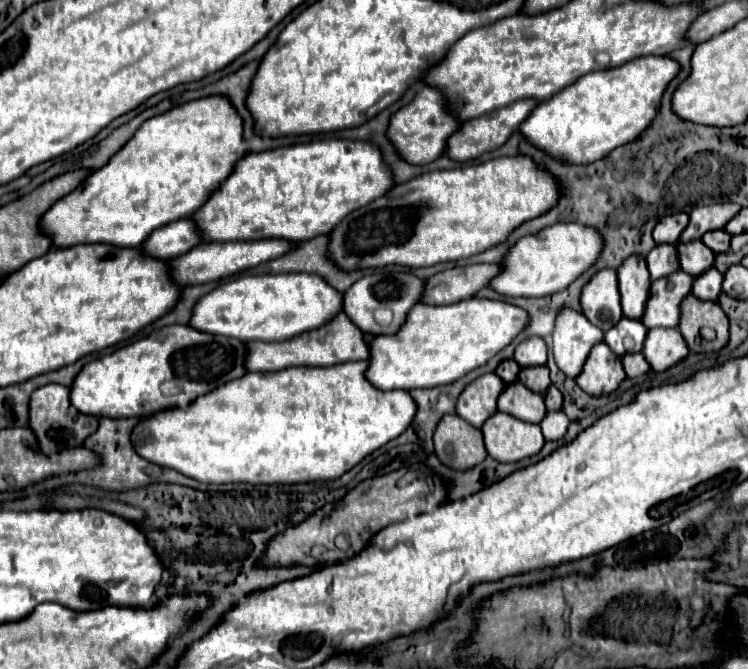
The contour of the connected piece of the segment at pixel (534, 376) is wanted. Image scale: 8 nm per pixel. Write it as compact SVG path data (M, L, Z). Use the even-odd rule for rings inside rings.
M547 366L521 368L521 372L519 372L519 382L525 384L527 388L531 388L533 392L545 394L545 390L547 390L549 384L551 384L551 380L549 380L549 368L547 368Z

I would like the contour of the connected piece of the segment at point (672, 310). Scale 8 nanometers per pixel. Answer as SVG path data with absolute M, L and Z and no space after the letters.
M683 270L653 280L641 322L647 328L677 328L681 300L689 294L691 284L693 278Z

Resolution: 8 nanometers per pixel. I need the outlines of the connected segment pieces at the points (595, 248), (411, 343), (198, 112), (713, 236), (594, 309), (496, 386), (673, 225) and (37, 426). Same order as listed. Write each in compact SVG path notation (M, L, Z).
M553 224L543 228L533 236L519 238L503 256L501 272L491 278L489 288L503 296L525 296L537 298L553 292L561 292L567 288L577 276L581 276L593 260L597 260L597 252L601 250L601 236L593 232L589 226L581 224Z
M467 298L447 306L417 304L409 310L397 334L373 338L365 376L379 390L413 390L451 384L493 358L521 328L525 328L525 312L501 300Z
M209 96L179 104L165 114L145 120L133 138L117 154L113 154L103 168L87 176L71 194L57 200L57 204L53 204L41 216L41 232L45 232L55 248L69 248L77 244L137 248L153 230L169 222L189 218L193 212L197 212L243 156L245 144L241 140L241 118L225 96Z
M711 230L701 240L703 240L703 244L707 248L711 248L715 254L719 254L719 252L727 252L729 250L731 234L727 234L725 230Z
M603 268L591 276L581 292L581 312L591 324L607 332L623 318L615 270Z
M497 374L479 376L461 392L455 406L457 414L475 428L481 428L481 424L497 410L497 398L503 388L505 384Z
M677 212L673 216L661 218L653 228L653 240L657 244L677 244L679 234L685 230L687 222L689 222L689 216L685 212Z
M47 384L37 388L29 400L29 428L33 430L43 454L51 454L59 448L77 448L87 436L97 430L97 418L77 412L69 402L69 388L61 384Z

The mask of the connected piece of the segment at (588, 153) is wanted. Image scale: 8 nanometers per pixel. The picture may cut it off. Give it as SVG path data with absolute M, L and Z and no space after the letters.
M645 56L617 68L589 72L549 100L539 102L519 126L519 132L531 146L565 164L597 162L613 148L637 138L647 128L677 70L679 66L671 58Z

